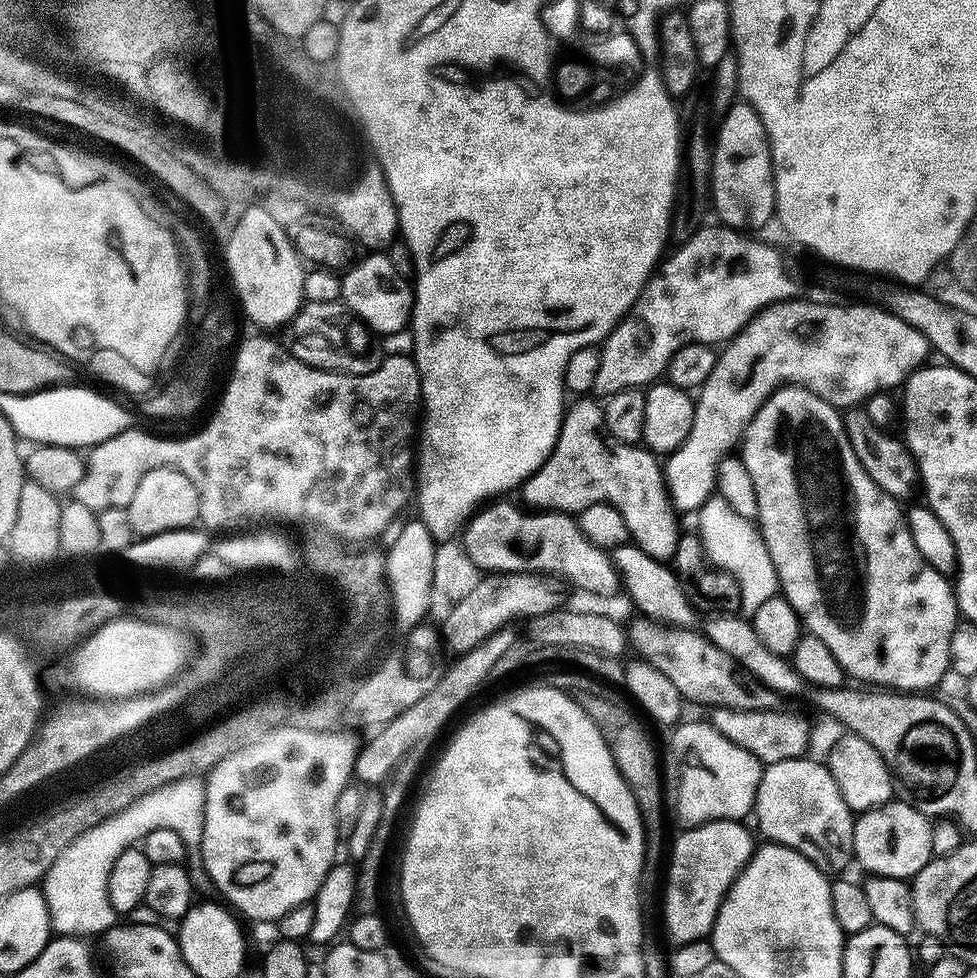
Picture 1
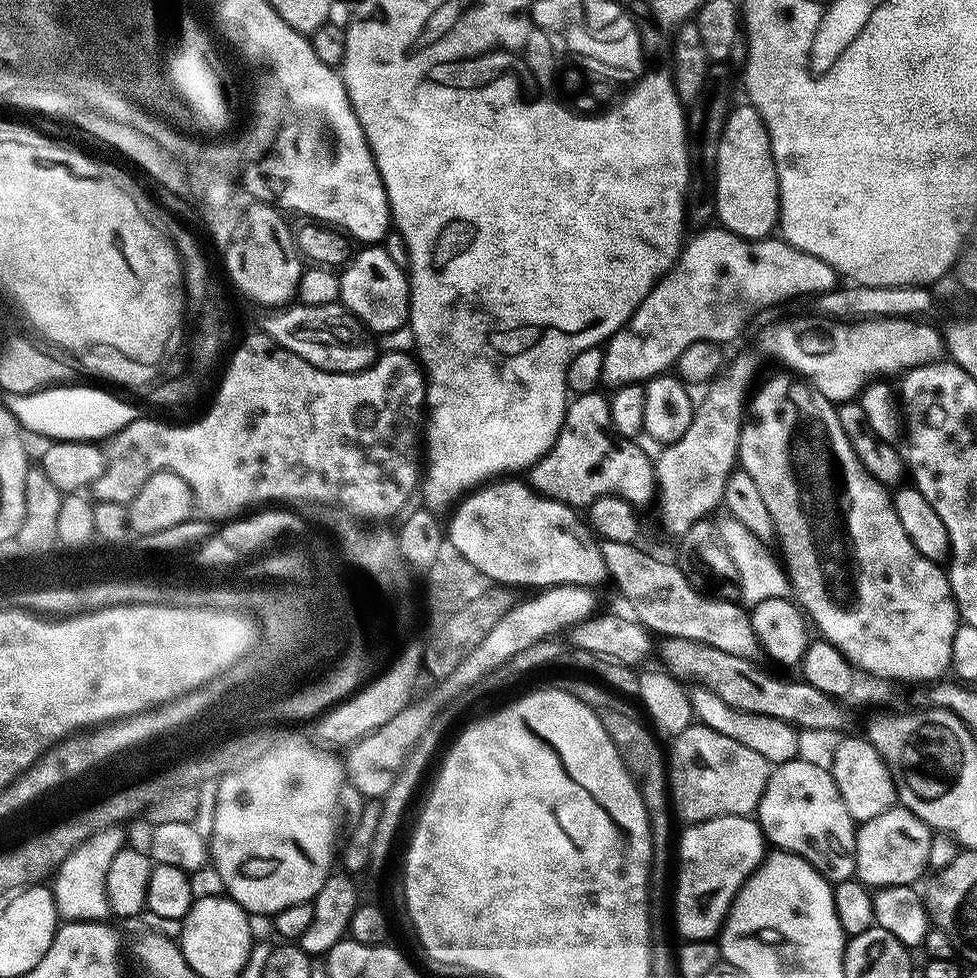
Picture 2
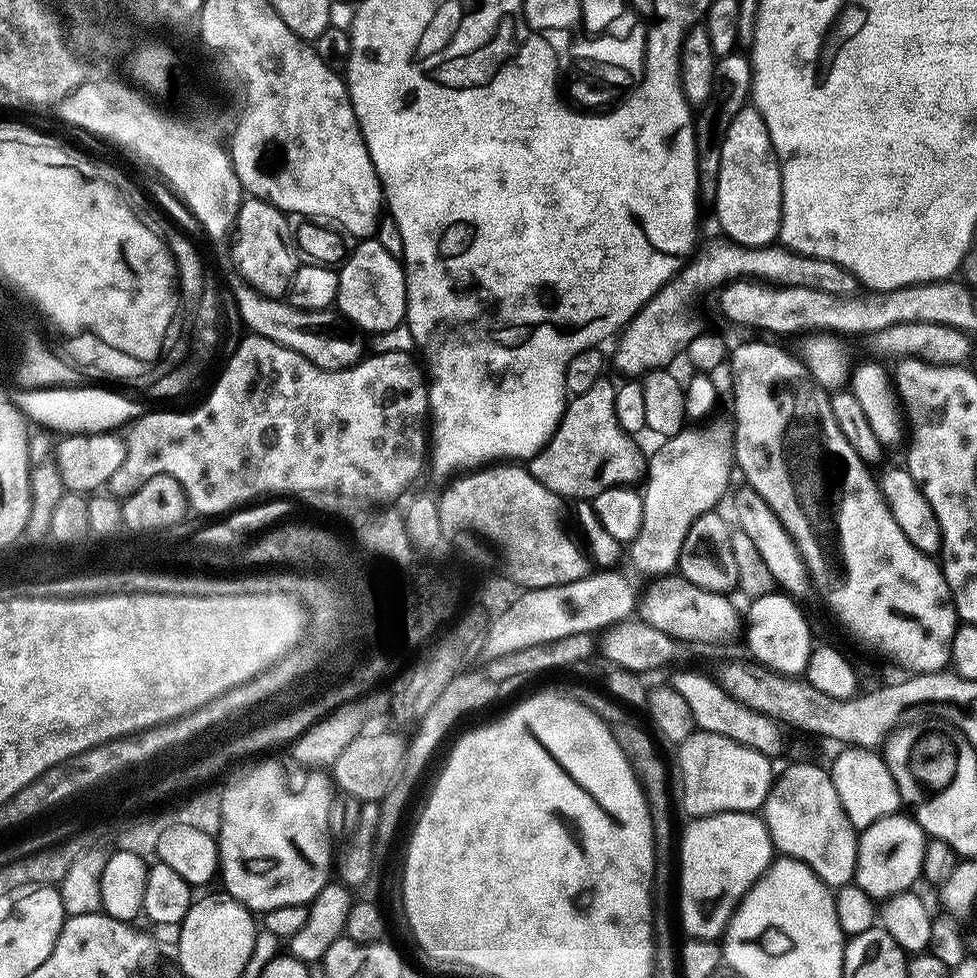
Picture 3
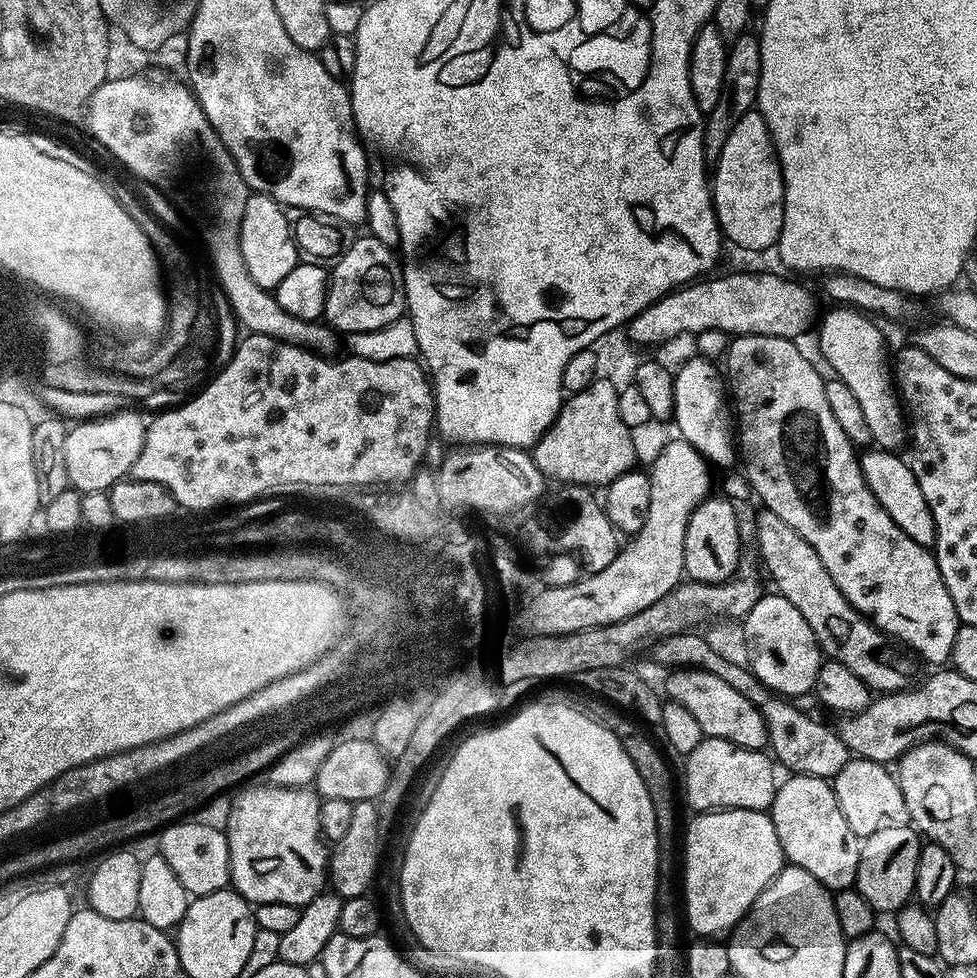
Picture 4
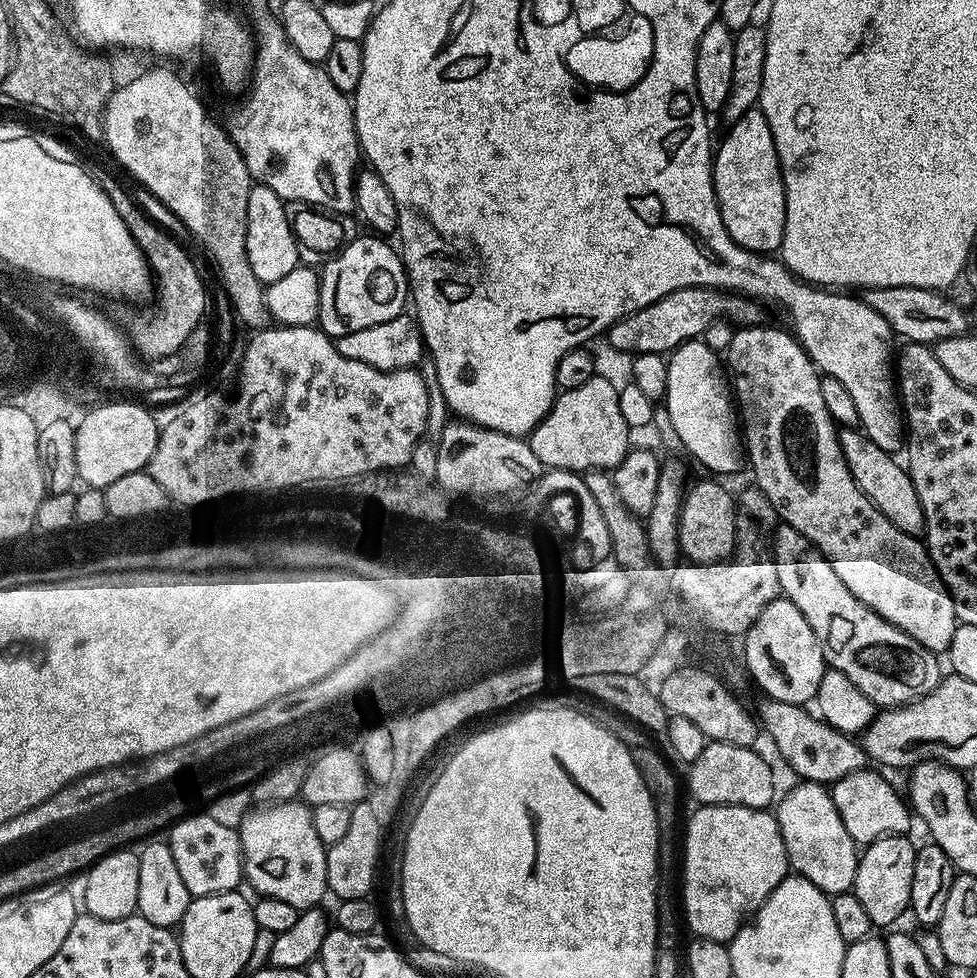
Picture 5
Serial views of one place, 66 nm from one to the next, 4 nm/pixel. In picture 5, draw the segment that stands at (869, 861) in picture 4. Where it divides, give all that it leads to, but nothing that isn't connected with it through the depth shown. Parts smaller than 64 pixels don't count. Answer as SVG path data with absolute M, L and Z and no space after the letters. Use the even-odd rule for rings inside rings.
M907 835L884 836L867 845L859 853L856 862L856 877L851 891L856 893L858 902L866 909L866 915L877 929L887 929L900 915L910 908L910 882L914 878L914 858L917 845L908 841Z

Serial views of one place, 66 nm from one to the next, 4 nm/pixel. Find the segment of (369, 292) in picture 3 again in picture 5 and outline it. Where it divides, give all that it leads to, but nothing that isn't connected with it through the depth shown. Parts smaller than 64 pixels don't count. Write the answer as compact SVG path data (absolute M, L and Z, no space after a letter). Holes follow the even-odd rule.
M376 234L368 235L357 235L355 240L345 244L320 272L318 327L333 338L390 322L403 313L409 303L408 274L404 271L401 253L384 241L387 239Z

